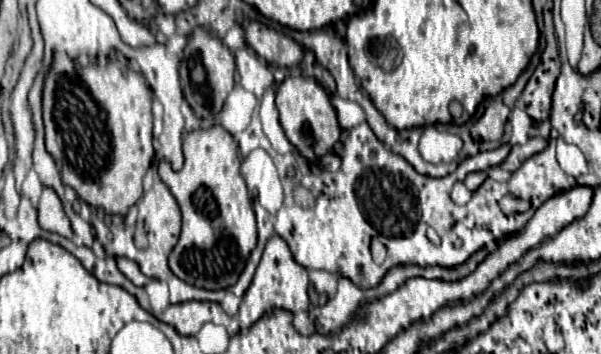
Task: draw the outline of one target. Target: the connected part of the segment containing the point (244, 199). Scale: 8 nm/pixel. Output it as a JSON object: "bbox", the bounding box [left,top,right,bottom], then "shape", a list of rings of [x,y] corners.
{"bbox":[158,124,258,288],"shape":[[[216,124],[186,132],[182,146],[186,158],[182,170],[172,170],[170,162],[164,158],[158,164],[162,182],[170,188],[182,210],[182,234],[170,254],[168,266],[178,278],[198,288],[230,288],[236,284],[258,236],[252,198],[240,174],[238,142]]]}

